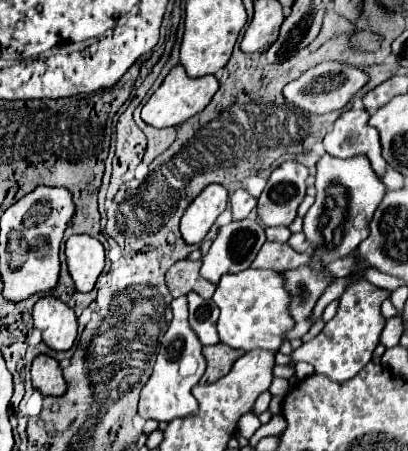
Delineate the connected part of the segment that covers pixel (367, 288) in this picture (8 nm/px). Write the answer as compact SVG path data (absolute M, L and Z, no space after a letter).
M359 279L351 283L341 295L337 315L325 323L323 331L315 339L303 343L299 349L291 353L293 365L299 361L311 363L315 367L315 373L327 375L331 381L337 381L337 383L343 383L355 377L363 369L363 365L371 361L373 349L379 343L379 333L385 325L385 317L379 311L379 305L383 299L387 299L387 293L371 285L369 281Z

